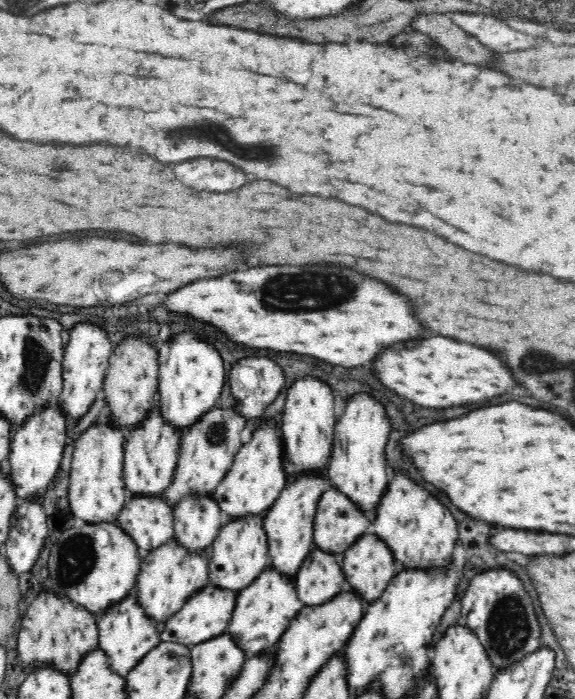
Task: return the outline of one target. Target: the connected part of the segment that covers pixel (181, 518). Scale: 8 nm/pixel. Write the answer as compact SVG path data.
M210 496L186 497L173 509L175 541L184 549L188 556L207 555L207 551L214 546L219 530L227 523L226 516Z

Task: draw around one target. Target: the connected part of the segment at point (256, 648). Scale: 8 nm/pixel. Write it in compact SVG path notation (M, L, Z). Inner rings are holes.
M270 566L247 589L235 597L235 606L228 622L227 634L245 657L258 658L270 653L282 637L288 623L302 608L296 594L294 582L288 581L284 575L274 573Z

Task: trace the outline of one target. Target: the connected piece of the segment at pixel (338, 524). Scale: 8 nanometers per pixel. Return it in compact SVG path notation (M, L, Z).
M328 488L320 494L316 506L312 540L324 554L345 553L372 521L336 489Z

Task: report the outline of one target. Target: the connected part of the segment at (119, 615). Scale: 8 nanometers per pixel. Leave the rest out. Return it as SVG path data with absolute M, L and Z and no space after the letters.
M132 595L120 601L118 605L111 606L103 617L98 617L97 627L98 650L107 658L109 670L120 676L122 680L126 680L132 674L132 670L136 670L136 666L139 666L140 661L144 660L152 650L156 650L161 643L158 635L160 630L154 625L154 622L144 616L140 605L136 603Z

